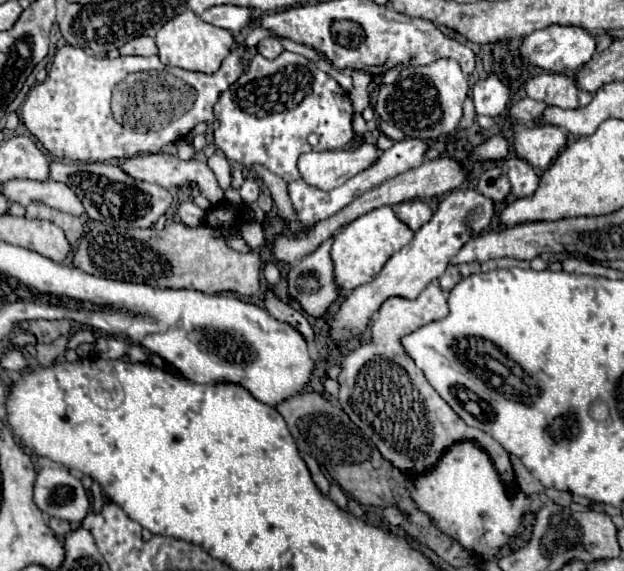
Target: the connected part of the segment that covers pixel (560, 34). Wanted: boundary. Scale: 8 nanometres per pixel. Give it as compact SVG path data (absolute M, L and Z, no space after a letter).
M550 25L546 29L540 29L522 41L522 57L528 65L544 67L548 71L560 73L560 71L576 71L582 65L586 65L592 55L596 53L596 37L588 33L584 27L576 25Z

